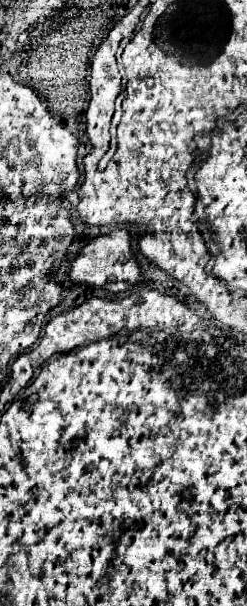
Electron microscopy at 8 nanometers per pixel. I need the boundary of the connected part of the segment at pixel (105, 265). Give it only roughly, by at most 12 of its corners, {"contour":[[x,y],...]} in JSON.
{"contour":[[130,229],[92,239],[70,281],[124,293],[142,279]]}

